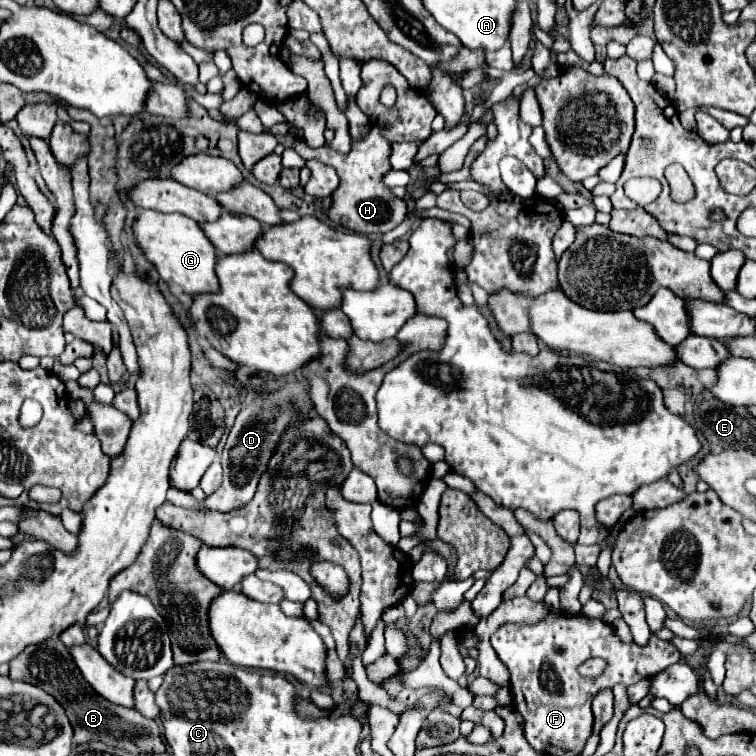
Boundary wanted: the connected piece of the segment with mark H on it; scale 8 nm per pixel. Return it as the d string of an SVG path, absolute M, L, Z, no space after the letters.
M373 126L365 140L355 142L351 146L349 154L339 154L327 146L313 150L305 144L303 138L295 138L295 144L293 144L293 148L299 152L301 158L303 156L315 158L315 160L329 164L337 170L341 184L331 194L333 206L327 212L327 216L337 226L343 226L343 228L359 232L359 234L377 234L377 232L385 234L385 232L397 228L407 214L405 200L393 196L393 192L381 184L381 176L391 170L391 166L389 166L389 142L383 138L383 130L385 130L383 126Z

